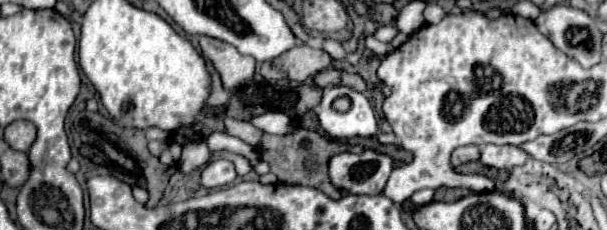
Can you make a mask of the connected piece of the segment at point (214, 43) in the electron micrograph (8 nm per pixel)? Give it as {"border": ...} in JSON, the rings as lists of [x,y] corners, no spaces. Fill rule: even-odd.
{"border":[[[201,36],[199,38],[203,56],[213,62],[217,72],[221,74],[223,86],[233,88],[237,82],[251,78],[255,70],[255,60],[251,56],[243,56],[233,48],[231,44],[225,44],[223,40]]]}

